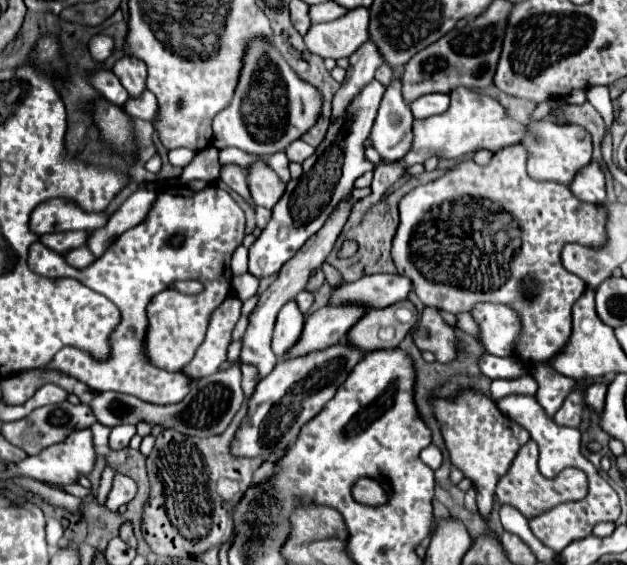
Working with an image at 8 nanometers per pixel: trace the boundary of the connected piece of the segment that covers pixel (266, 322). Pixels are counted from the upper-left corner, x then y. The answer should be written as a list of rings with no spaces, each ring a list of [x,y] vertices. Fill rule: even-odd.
[[[344,198],[342,204],[338,204],[338,208],[334,208],[330,218],[322,226],[322,230],[318,230],[314,236],[310,236],[310,240],[296,252],[296,256],[290,258],[282,266],[278,278],[270,284],[270,288],[264,294],[260,294],[258,304],[252,310],[250,318],[248,318],[250,322],[248,322],[248,328],[246,328],[244,336],[242,336],[242,354],[240,354],[242,362],[254,364],[260,370],[260,378],[268,376],[272,372],[274,364],[278,362],[278,358],[270,350],[270,338],[272,338],[272,328],[274,328],[274,320],[276,320],[278,310],[282,308],[282,304],[286,304],[286,300],[292,300],[298,292],[304,290],[304,286],[306,286],[306,282],[310,278],[312,268],[320,268],[320,264],[326,260],[326,256],[330,254],[330,250],[332,250],[332,246],[334,246],[334,242],[336,242],[336,238],[340,234],[340,230],[344,228],[344,224],[346,224],[346,220],[350,216],[350,210],[352,210],[352,198]]]

